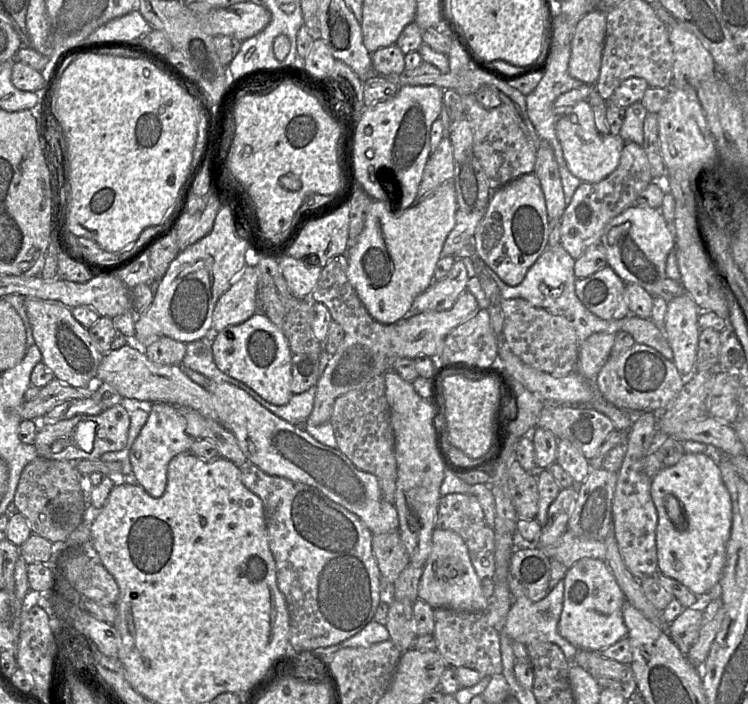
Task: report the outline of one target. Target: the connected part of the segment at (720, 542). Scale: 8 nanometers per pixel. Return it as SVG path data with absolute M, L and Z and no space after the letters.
M685 453L677 464L664 468L651 481L651 497L658 515L658 572L679 581L695 595L710 593L718 585L731 532L732 502L716 455L722 454Z

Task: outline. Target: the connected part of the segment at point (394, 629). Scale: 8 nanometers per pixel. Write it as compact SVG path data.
M390 599L385 627L389 639L401 652L412 648L416 638L412 604L408 600Z

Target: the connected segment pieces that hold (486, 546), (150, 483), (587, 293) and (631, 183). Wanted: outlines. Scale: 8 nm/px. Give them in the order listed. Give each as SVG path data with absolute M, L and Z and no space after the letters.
M463 493L442 496L438 504L436 527L454 531L461 536L468 548L470 561L481 583L493 578L495 572L495 532L486 523L483 510L475 496Z
M153 403L148 419L129 452L132 472L137 483L153 498L164 494L171 459L180 453L190 452L194 439L187 434L186 429L186 419L177 407L167 403Z
M608 265L575 282L575 292L582 304L604 320L622 319L631 314L625 289L626 283Z
M625 142L618 167L598 183L582 182L561 218L560 244L576 260L590 246L600 243L605 226L635 205L640 193L653 181L650 164L642 145Z

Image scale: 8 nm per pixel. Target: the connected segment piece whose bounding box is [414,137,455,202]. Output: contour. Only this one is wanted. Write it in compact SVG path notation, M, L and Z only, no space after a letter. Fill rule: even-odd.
M443 137L437 149L430 154L422 175L422 181L418 190L418 202L424 195L433 191L446 180L454 178L453 146L449 138Z

